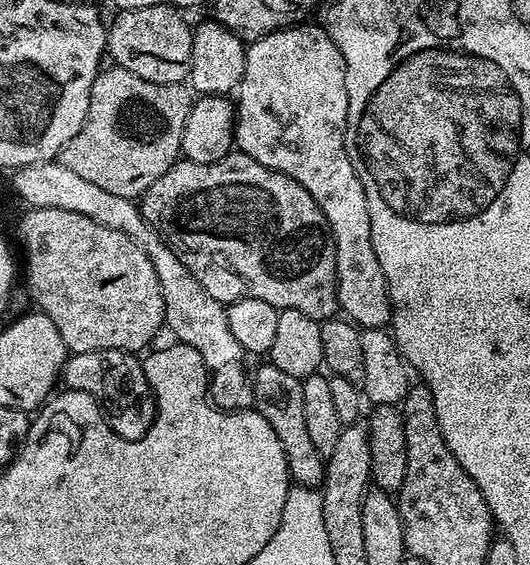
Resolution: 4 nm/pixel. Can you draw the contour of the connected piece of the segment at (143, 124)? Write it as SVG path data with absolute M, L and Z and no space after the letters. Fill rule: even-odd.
M101 68L97 73L90 87L90 107L82 129L74 135L74 139L70 139L70 143L66 143L58 160L80 178L102 187L102 191L110 191L110 195L140 199L151 185L158 183L158 179L170 171L172 165L181 160L182 131L186 127L194 97L183 84L159 85L134 75L134 71L111 68Z

